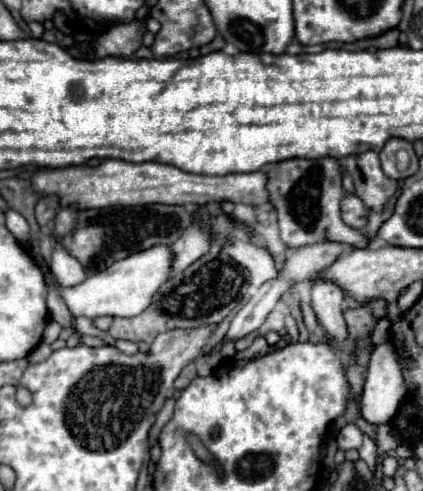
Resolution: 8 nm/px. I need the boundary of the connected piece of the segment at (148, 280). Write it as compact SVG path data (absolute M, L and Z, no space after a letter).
M155 245L155 249L145 249L133 253L131 257L125 257L123 261L111 263L107 269L89 275L83 283L75 287L61 287L55 279L53 285L61 293L61 299L65 301L73 317L135 317L143 309L147 309L147 305L151 305L155 289L159 289L159 285L163 285L167 277L171 277L171 249L167 245Z

